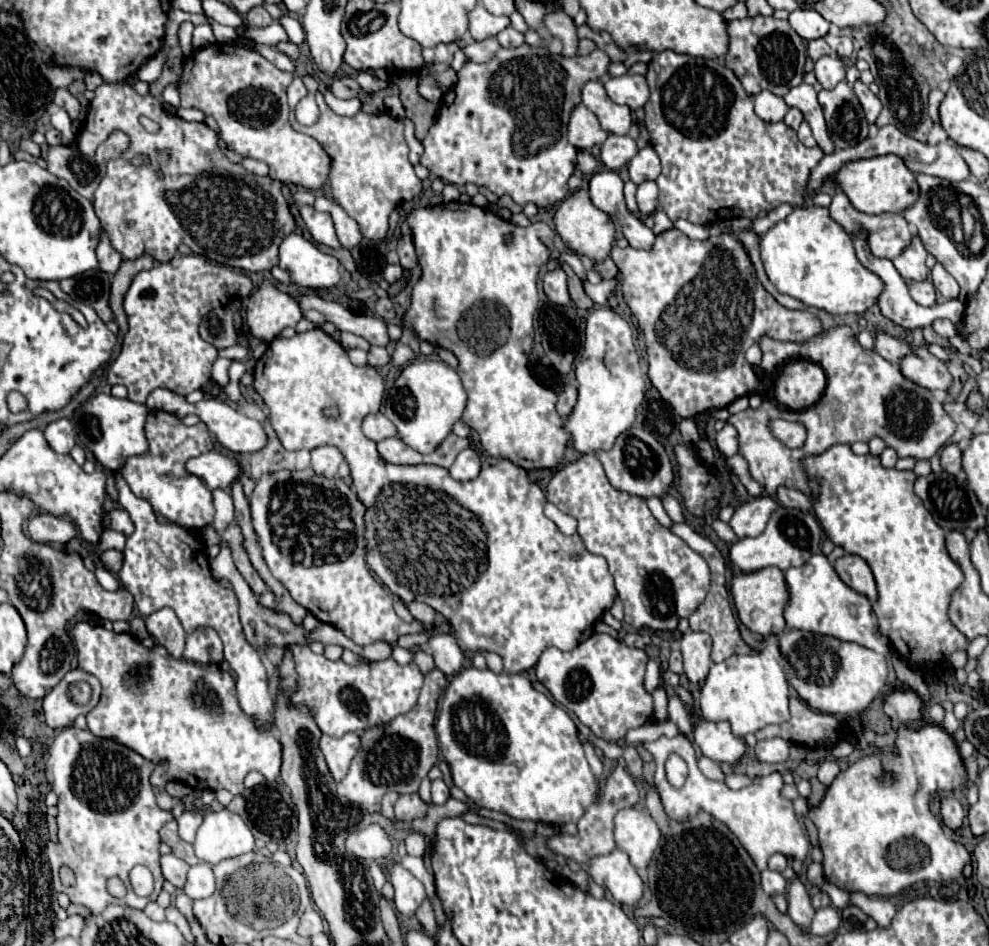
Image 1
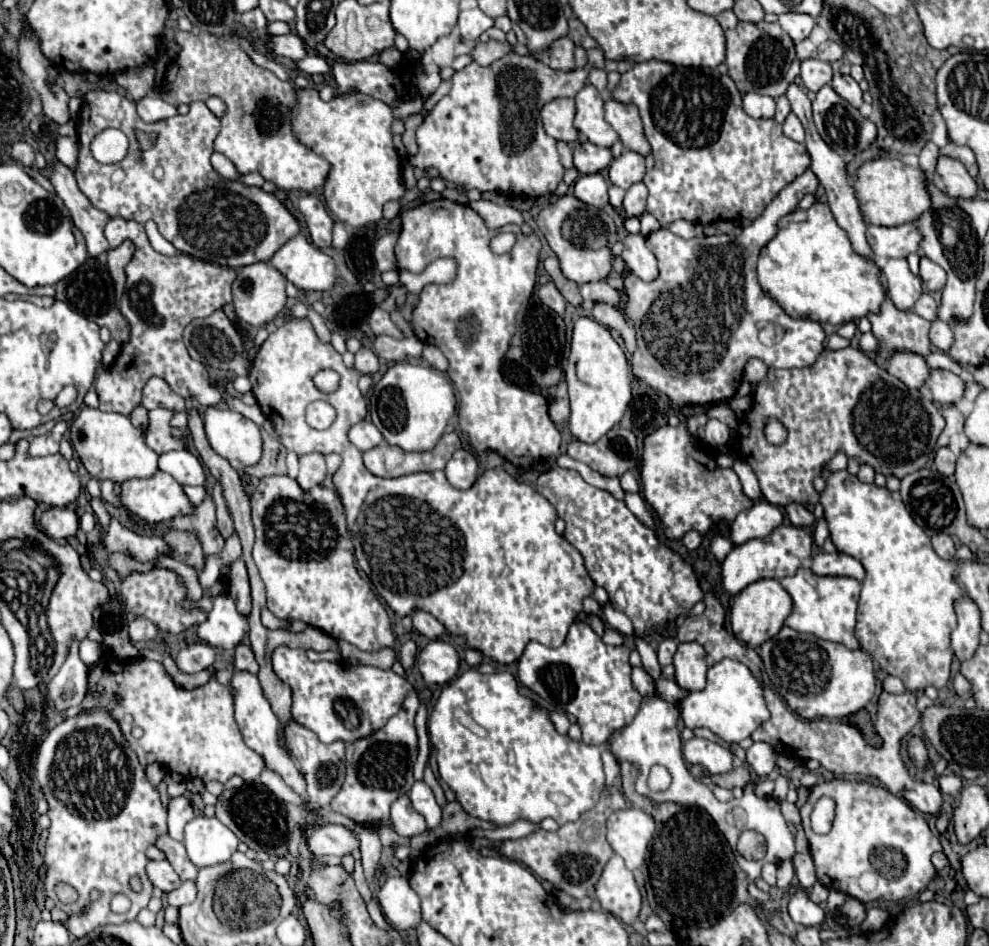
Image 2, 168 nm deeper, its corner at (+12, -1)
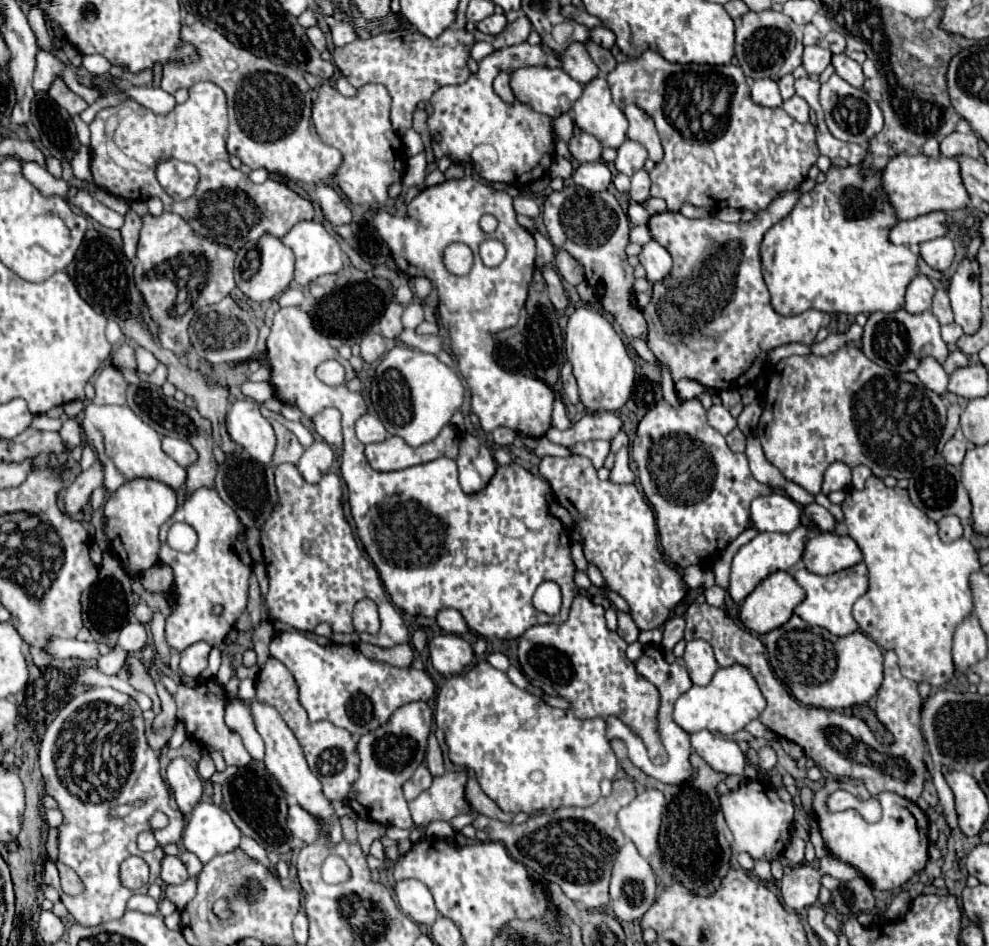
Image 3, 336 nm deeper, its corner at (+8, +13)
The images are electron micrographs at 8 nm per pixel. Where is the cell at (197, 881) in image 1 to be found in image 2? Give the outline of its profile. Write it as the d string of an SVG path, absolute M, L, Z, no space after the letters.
M184 881L178 889L168 893L168 905L172 905L172 907L188 905L194 899L196 899L196 883L194 881Z

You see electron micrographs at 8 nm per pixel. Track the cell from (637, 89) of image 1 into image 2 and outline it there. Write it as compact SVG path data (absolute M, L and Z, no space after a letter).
M614 99L606 101L606 121L618 133L624 149L634 151L638 155L650 155L650 143L644 135L644 127L636 107L614 103Z

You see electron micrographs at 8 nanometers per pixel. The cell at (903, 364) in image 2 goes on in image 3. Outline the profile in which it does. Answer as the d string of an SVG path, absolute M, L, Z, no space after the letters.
M924 357L918 365L918 369L914 371L918 375L918 379L932 389L934 393L944 393L946 385L948 385L948 375L942 369L942 365L938 361L934 361L934 357Z

